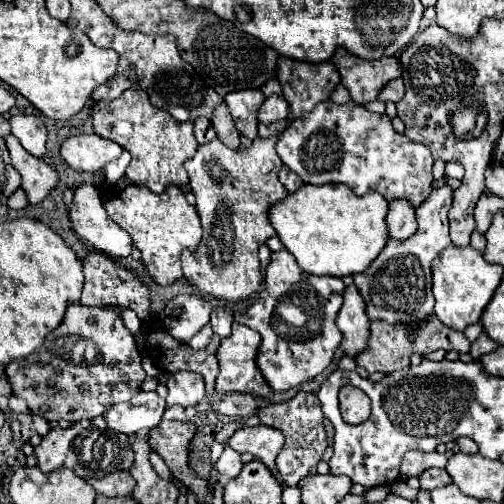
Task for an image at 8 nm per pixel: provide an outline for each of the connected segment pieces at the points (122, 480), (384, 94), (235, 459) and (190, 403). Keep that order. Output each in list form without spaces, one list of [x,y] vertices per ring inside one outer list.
[[[117,471],[111,475],[105,475],[103,479],[91,479],[87,481],[97,493],[107,497],[119,497],[119,495],[131,495],[135,487],[135,479],[127,471]]]
[[[395,79],[395,81],[389,81],[389,83],[381,89],[379,99],[381,99],[381,101],[393,101],[393,103],[397,103],[397,101],[403,99],[403,93],[405,93],[403,81],[401,81],[401,79]]]
[[[225,447],[225,451],[221,453],[221,457],[219,457],[219,461],[217,461],[217,469],[219,469],[219,473],[223,475],[223,477],[235,477],[235,475],[239,475],[241,473],[241,467],[243,467],[243,463],[241,463],[241,457],[239,457],[239,453],[235,453],[231,447]]]
[[[175,373],[167,379],[167,407],[195,407],[205,397],[203,377],[197,373]]]

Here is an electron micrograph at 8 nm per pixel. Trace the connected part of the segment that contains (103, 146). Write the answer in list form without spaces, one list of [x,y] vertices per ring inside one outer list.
[[[75,135],[69,137],[61,145],[61,157],[75,171],[97,173],[103,171],[105,165],[117,159],[123,153],[123,147],[111,139],[103,139],[99,135]]]

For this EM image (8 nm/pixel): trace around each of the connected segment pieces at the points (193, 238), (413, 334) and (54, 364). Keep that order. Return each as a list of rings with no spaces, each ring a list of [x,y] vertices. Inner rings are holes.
[[[127,185],[125,191],[113,195],[109,201],[103,201],[109,217],[117,221],[121,229],[125,229],[133,245],[141,251],[143,263],[149,275],[159,285],[171,285],[177,281],[181,273],[181,253],[183,249],[197,249],[201,241],[201,221],[197,209],[185,201],[185,195],[179,187],[169,187],[165,193],[155,195],[151,189],[143,185]]]
[[[435,317],[427,323],[419,325],[389,325],[383,321],[373,321],[371,323],[371,341],[369,347],[355,357],[357,365],[365,367],[369,373],[381,371],[381,373],[391,373],[409,367],[409,359],[413,353],[431,353],[435,349],[445,349],[445,351],[459,351],[467,353],[469,351],[469,341],[465,339],[463,333],[455,333],[453,329],[447,329],[443,323],[439,323]]]
[[[85,305],[67,307],[63,323],[53,333],[49,333],[49,337],[45,337],[45,343],[39,347],[39,351],[31,357],[11,361],[5,367],[5,373],[13,387],[13,395],[23,397],[31,413],[41,415],[49,423],[75,423],[81,419],[93,419],[97,415],[103,415],[111,405],[129,401],[135,393],[139,393],[145,379],[141,355],[135,347],[135,337],[127,331],[119,315],[107,307]]]

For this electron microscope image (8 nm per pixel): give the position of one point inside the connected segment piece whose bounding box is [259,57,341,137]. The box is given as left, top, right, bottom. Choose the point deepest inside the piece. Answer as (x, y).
(304, 84)

